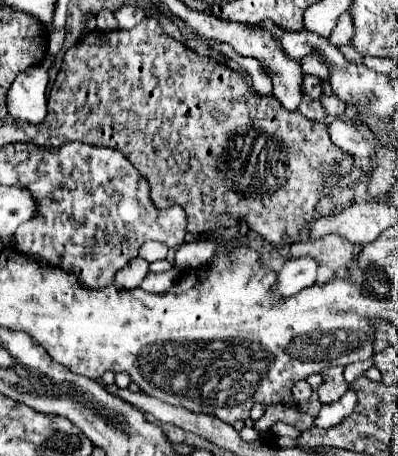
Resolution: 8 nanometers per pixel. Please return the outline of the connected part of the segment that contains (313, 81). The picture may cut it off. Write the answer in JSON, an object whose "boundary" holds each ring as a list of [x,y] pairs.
{"boundary":[[[302,73],[302,87],[314,87],[314,91],[312,91],[312,97],[314,99],[318,99],[320,93],[322,93],[322,81],[316,75]]]}

